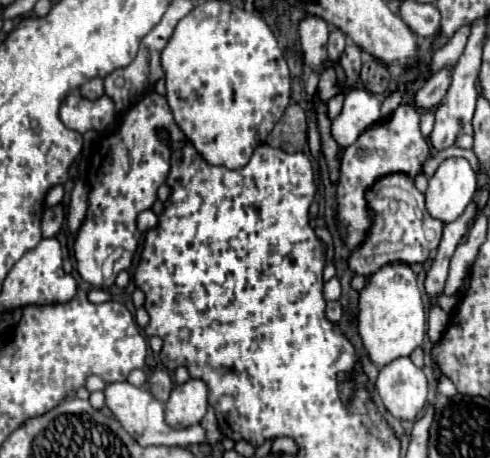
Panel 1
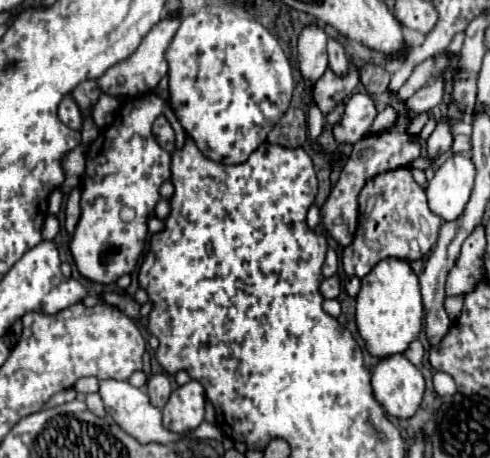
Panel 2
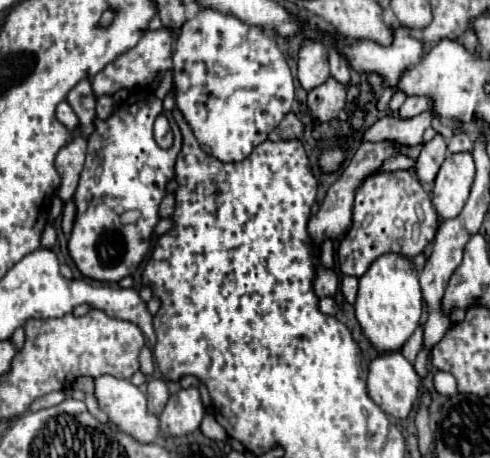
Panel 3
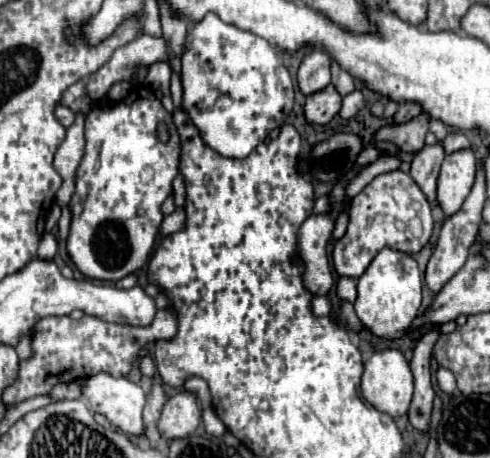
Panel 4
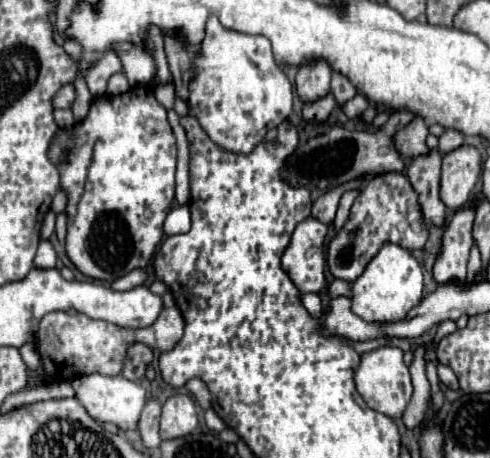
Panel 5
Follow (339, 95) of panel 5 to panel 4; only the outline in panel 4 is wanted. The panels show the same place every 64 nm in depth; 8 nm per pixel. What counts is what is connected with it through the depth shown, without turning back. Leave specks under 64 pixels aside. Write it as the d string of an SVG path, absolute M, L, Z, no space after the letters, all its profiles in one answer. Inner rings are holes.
M332 62L332 86L336 88L336 92L340 96L346 96L346 94L354 92L354 80L352 80L352 76L346 70L342 70L336 62Z

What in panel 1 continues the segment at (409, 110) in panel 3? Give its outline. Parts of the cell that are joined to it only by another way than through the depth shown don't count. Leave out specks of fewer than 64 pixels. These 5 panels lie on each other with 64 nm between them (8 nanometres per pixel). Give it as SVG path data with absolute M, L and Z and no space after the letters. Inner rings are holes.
M440 70L436 72L414 96L414 106L418 108L434 108L438 106L444 96L446 96L446 90L450 86L450 72L448 70Z

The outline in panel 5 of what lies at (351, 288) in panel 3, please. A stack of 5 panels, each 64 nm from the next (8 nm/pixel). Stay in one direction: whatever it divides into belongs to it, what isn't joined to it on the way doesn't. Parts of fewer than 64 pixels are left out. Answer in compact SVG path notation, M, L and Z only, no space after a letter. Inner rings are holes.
M332 280L328 284L328 296L330 298L338 298L338 296L350 296L350 284L344 280Z

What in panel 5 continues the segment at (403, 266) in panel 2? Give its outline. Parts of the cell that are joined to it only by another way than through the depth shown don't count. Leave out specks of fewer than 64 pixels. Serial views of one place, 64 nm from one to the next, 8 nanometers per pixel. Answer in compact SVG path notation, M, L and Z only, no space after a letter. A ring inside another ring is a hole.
M384 244L370 260L364 274L352 282L352 312L366 322L398 322L422 300L422 266L410 250L398 244Z

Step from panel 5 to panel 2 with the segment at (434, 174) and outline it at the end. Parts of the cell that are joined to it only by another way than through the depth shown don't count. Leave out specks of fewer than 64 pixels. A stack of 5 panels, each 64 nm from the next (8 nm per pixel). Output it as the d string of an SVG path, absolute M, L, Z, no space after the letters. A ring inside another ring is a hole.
M442 122L436 126L434 134L428 138L426 142L426 158L428 160L434 160L438 158L440 154L448 152L452 146L452 134L450 134L450 124L448 122Z

